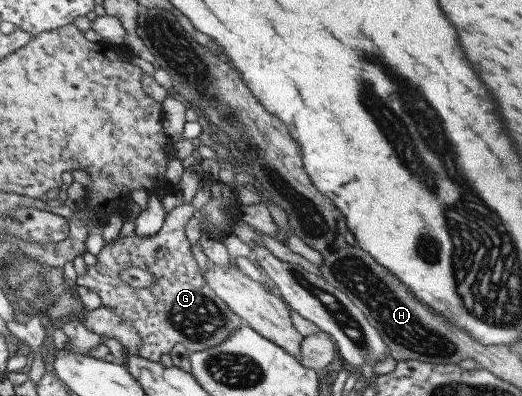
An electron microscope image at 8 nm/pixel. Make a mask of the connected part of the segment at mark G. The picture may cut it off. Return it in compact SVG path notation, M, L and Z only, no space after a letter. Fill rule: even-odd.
M219 181L213 182L209 191L197 191L196 196L193 198L190 204L180 202L175 207L171 208L166 213L162 227L155 233L151 234L147 238L143 236L135 236L132 233L129 236L117 236L112 242L103 245L101 250L96 256L96 263L91 266L85 265L85 274L83 276L77 276L75 285L84 289L89 288L97 294L100 300L101 306L113 310L115 316L119 316L119 320L127 320L129 324L133 324L133 328L137 330L139 334L139 347L137 347L137 354L145 360L151 360L151 362L158 362L159 356L163 354L169 354L169 350L175 346L175 344L182 344L187 348L189 353L199 352L199 350L207 350L211 346L217 346L219 342L223 342L229 334L233 334L239 326L241 326L241 319L227 307L227 305L219 298L215 296L215 293L209 288L209 285L205 283L203 279L203 273L199 266L195 263L191 251L189 250L189 242L184 235L184 226L188 218L195 211L199 211L203 207L203 203L211 197L231 197L233 201L239 203L238 194L234 188L222 184ZM130 266L137 266L143 270L145 274L152 274L154 280L149 282L149 286L133 287L120 280L118 272L125 270Z

